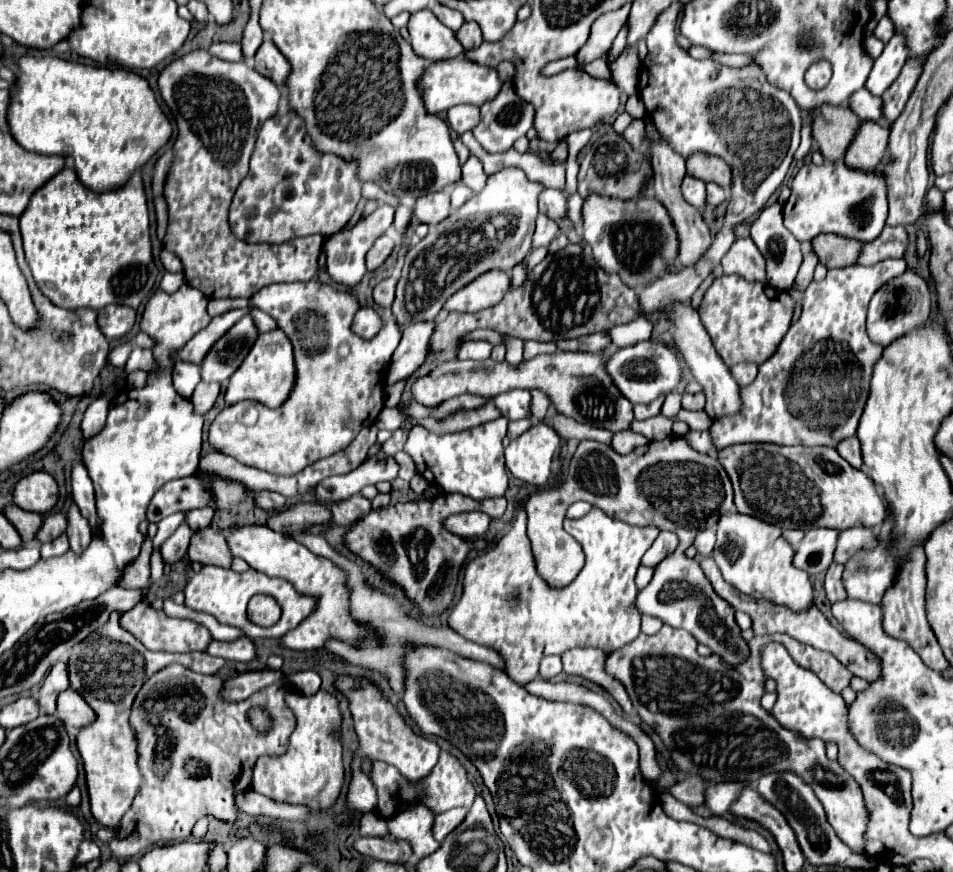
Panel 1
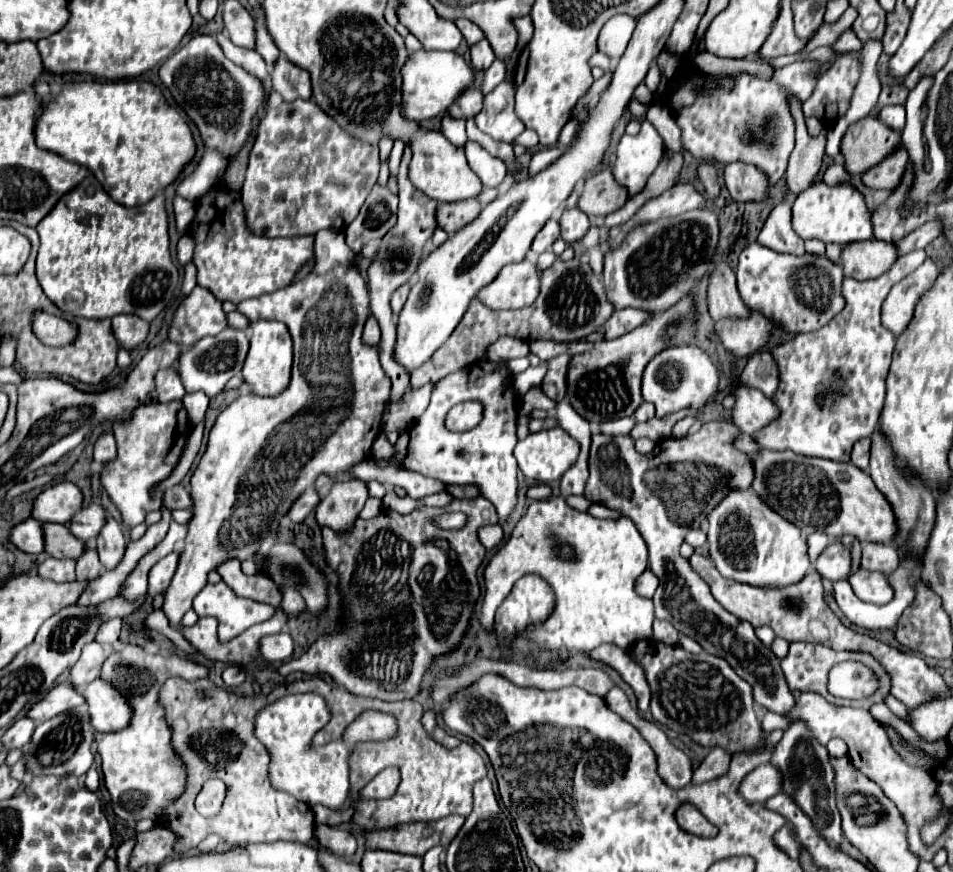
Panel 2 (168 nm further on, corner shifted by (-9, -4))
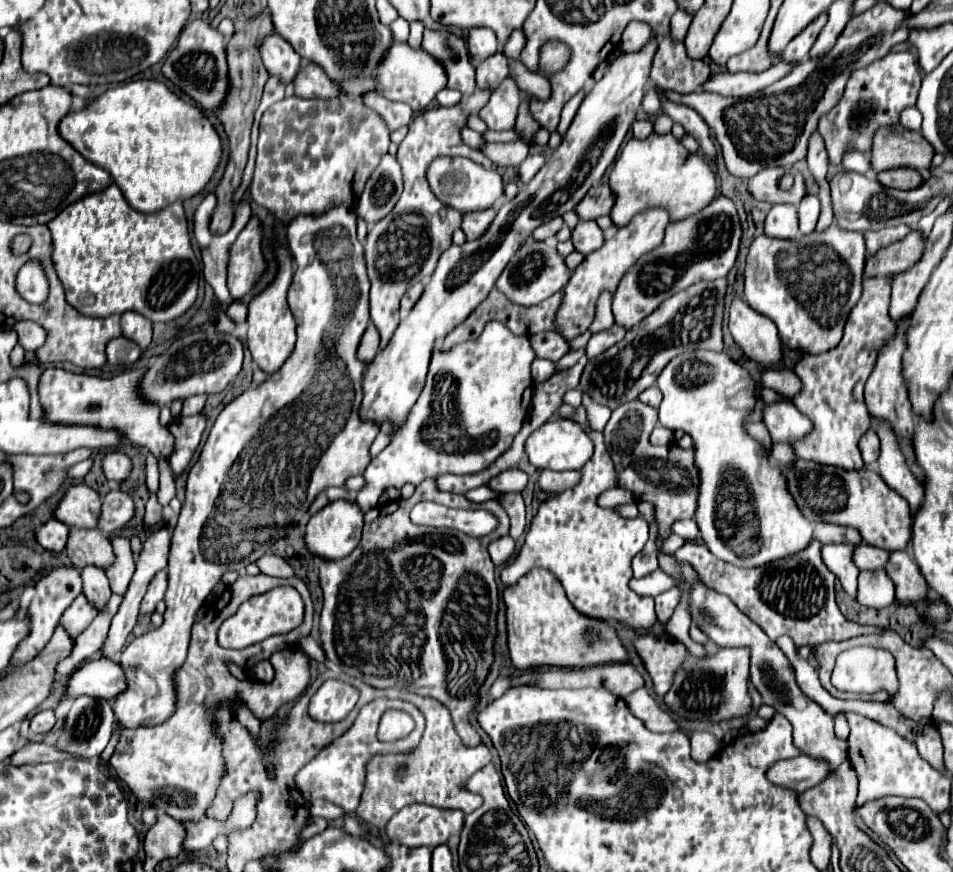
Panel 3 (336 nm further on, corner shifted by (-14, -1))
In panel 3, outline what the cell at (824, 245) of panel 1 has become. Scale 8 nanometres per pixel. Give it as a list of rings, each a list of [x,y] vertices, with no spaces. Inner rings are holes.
[[[912,230],[904,240],[898,240],[886,248],[880,248],[876,254],[868,254],[864,276],[890,276],[908,270],[918,262],[924,250],[924,238]]]

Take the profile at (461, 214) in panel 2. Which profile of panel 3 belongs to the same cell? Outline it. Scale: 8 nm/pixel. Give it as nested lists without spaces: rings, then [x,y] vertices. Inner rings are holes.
[[[494,208],[472,212],[472,214],[462,214],[462,226],[460,228],[464,230],[466,240],[478,238],[478,234],[482,234],[482,230],[486,230],[486,226],[490,226],[494,214],[496,214]]]

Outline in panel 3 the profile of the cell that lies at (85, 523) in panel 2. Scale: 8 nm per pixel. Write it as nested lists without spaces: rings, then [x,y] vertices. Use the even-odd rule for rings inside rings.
[[[112,490],[102,500],[102,510],[98,516],[98,528],[108,536],[122,528],[134,514],[134,502],[122,490]]]

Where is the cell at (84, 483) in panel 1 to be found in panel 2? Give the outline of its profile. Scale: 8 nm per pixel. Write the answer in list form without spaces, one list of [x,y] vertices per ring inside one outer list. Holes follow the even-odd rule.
[[[109,519],[105,523],[105,527],[101,529],[99,537],[97,537],[97,553],[99,553],[99,561],[101,565],[111,571],[121,563],[121,557],[125,555],[127,549],[127,537],[121,531],[119,523],[115,519]]]

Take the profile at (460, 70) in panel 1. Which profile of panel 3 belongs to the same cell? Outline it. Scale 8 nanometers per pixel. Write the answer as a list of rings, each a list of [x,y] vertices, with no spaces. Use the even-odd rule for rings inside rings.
[[[394,44],[390,48],[390,54],[386,56],[388,56],[386,62],[382,62],[382,66],[378,66],[376,70],[376,84],[382,86],[384,96],[388,100],[404,102],[414,112],[420,112],[432,104],[432,100],[440,90],[446,88],[446,82],[448,82],[446,70],[432,54],[424,50],[414,50],[408,44]]]

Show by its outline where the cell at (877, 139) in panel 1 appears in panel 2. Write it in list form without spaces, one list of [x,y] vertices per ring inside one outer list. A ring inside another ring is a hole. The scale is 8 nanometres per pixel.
[[[901,147],[895,153],[891,153],[883,163],[865,171],[861,175],[861,181],[871,189],[893,191],[897,187],[897,183],[901,183],[901,177],[903,177],[905,167],[907,167],[907,159],[909,159],[907,151]]]

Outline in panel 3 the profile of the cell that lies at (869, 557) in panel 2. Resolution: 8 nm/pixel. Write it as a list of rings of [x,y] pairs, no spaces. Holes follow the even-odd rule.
[[[904,550],[890,552],[884,570],[896,584],[896,598],[912,600],[912,602],[926,598],[926,590],[928,590],[926,580],[922,578],[914,560]]]

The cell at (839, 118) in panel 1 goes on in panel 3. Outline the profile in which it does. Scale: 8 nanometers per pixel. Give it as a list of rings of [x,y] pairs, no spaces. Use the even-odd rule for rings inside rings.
[[[890,126],[878,130],[872,138],[870,164],[874,172],[910,166],[916,170],[926,170],[932,162],[934,148],[918,132],[910,132],[902,126]]]

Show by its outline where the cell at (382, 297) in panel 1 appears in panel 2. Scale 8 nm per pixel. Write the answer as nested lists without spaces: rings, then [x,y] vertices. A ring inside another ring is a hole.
[[[405,283],[403,287],[399,287],[395,293],[393,293],[393,297],[391,297],[391,307],[393,307],[393,317],[397,317],[399,315],[399,311],[401,311],[401,307],[405,305],[405,301],[407,301],[407,297],[410,292],[409,283]]]

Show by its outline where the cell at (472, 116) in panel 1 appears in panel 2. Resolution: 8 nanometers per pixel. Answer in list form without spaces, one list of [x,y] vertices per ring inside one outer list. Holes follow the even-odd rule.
[[[473,87],[473,89],[461,93],[461,97],[457,97],[457,101],[449,107],[449,113],[457,119],[469,119],[481,111],[481,105],[483,105],[481,89]]]

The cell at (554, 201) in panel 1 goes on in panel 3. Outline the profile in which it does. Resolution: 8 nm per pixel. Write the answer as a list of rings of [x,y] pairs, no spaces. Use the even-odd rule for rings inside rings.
[[[580,220],[572,230],[572,244],[580,254],[590,254],[602,246],[602,230],[594,220]]]

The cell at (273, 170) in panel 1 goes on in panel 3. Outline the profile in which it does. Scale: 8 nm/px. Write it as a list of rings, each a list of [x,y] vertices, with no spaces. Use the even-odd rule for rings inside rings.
[[[298,96],[284,98],[272,104],[260,122],[256,170],[250,184],[252,200],[266,208],[274,220],[288,224],[296,216],[324,216],[336,206],[354,206],[372,172],[378,168],[382,156],[388,152],[390,132],[382,118],[366,108],[360,100],[346,96],[332,100],[304,100]]]

